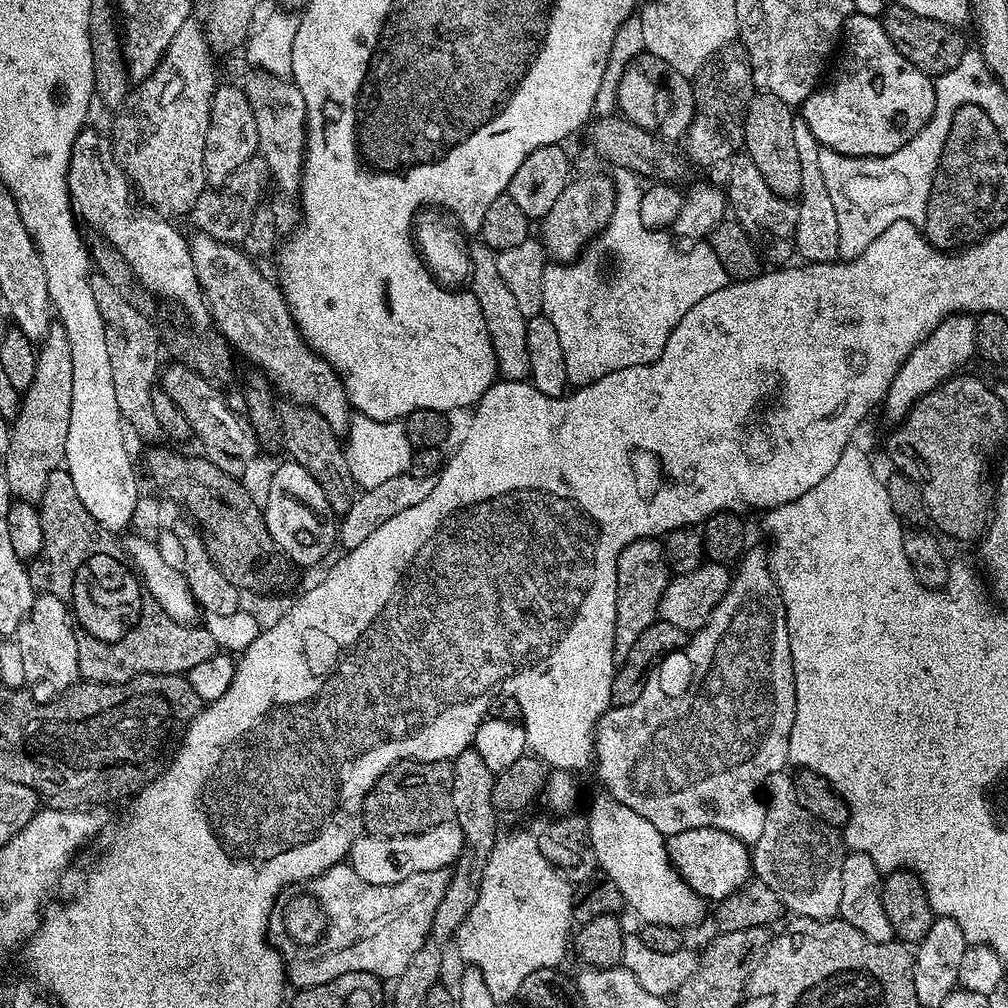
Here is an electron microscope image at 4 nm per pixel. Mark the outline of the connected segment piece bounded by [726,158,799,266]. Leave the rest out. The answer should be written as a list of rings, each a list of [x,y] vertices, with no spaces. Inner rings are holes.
[[[747,158],[741,164],[731,165],[732,173],[728,176],[726,187],[726,204],[731,215],[744,227],[746,234],[762,253],[765,261],[773,260],[773,265],[784,266],[789,263],[796,252],[795,227],[798,226],[799,210],[791,199],[774,194],[770,186],[766,186],[766,178],[762,178],[758,166]]]

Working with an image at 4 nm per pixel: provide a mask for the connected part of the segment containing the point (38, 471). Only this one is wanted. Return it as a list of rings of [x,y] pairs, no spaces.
[[[52,322],[36,353],[36,369],[33,381],[22,392],[19,412],[10,424],[8,457],[4,461],[6,462],[8,491],[13,497],[29,502],[39,501],[42,490],[46,486],[46,478],[50,478],[52,471],[64,464],[66,430],[70,430],[70,390],[73,386],[74,361],[70,358],[70,338],[66,338],[64,327],[58,322]]]

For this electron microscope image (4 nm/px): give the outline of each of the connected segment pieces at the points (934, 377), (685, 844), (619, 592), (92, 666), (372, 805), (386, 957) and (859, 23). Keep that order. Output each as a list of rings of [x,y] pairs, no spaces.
[[[957,314],[948,316],[935,330],[917,346],[902,362],[898,374],[894,374],[894,382],[890,382],[890,390],[882,405],[892,422],[903,421],[904,417],[923,396],[930,394],[940,384],[945,384],[961,371],[963,364],[968,364],[977,355],[976,351],[976,322],[971,315]]]
[[[718,828],[682,830],[667,837],[668,856],[688,885],[708,902],[725,900],[734,890],[748,883],[753,875],[749,845],[734,834]]]
[[[652,538],[643,540],[635,540],[630,542],[618,554],[616,559],[616,659],[622,661],[626,658],[626,654],[630,654],[630,646],[634,646],[634,642],[638,638],[638,634],[642,634],[642,630],[646,630],[646,626],[650,626],[658,619],[660,611],[660,599],[666,590],[670,579],[670,569],[668,567],[668,559],[664,556],[663,543],[657,542]]]
[[[106,600],[106,614],[110,616],[110,638],[102,638],[94,634],[90,628],[82,627],[76,630],[76,641],[78,642],[78,666],[81,677],[93,684],[121,684],[135,676],[142,674],[174,674],[175,676],[187,674],[194,670],[212,656],[217,655],[218,647],[213,634],[206,626],[193,626],[191,623],[180,623],[178,621],[168,622],[166,611],[162,606],[148,606],[144,604],[124,604],[126,600]]]
[[[403,760],[386,770],[368,792],[364,803],[364,827],[377,836],[412,836],[416,832],[425,832],[453,819],[453,794],[454,770],[449,761]]]
[[[341,862],[320,876],[285,888],[272,907],[268,919],[268,938],[284,959],[291,987],[293,984],[293,989],[299,990],[322,986],[322,982],[330,982],[351,972],[365,972],[385,981],[388,979],[388,982],[395,981],[402,970],[410,966],[410,958],[418,954],[428,939],[434,910],[438,910],[438,902],[442,902],[451,878],[452,872],[448,868],[439,868],[422,874],[410,874],[410,878],[402,878],[402,882],[371,884],[358,878],[351,863]]]
[[[853,11],[844,21],[842,52],[843,48],[844,61],[840,64],[836,81],[829,88],[821,87],[808,93],[802,105],[802,117],[823,147],[847,156],[889,156],[894,150],[906,146],[906,142],[910,142],[910,138],[914,138],[934,114],[936,86],[933,77],[918,70],[914,62],[899,52],[877,17],[866,17]]]

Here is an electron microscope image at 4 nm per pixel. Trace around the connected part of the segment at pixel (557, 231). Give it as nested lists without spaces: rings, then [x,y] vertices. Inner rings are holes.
[[[588,176],[580,182],[569,181],[566,190],[542,217],[539,237],[546,256],[553,263],[571,263],[583,253],[585,246],[599,235],[613,214],[615,187],[606,179]]]

